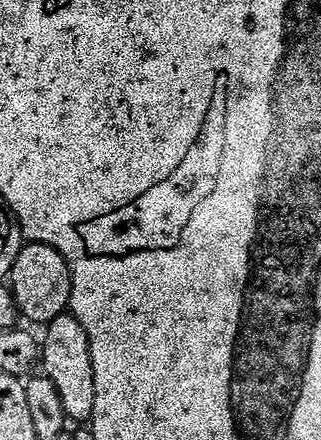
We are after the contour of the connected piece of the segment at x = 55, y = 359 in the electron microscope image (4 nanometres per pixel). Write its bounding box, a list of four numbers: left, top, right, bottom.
[41,314,97,421]

